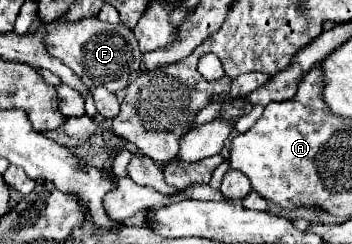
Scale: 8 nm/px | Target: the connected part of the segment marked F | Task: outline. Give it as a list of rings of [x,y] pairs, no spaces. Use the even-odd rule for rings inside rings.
[[[98,17],[80,19],[80,21],[52,21],[44,27],[44,45],[48,55],[60,59],[70,67],[88,89],[98,85],[106,87],[110,93],[122,91],[134,73],[140,69],[142,53],[132,29],[124,25],[102,23]]]

